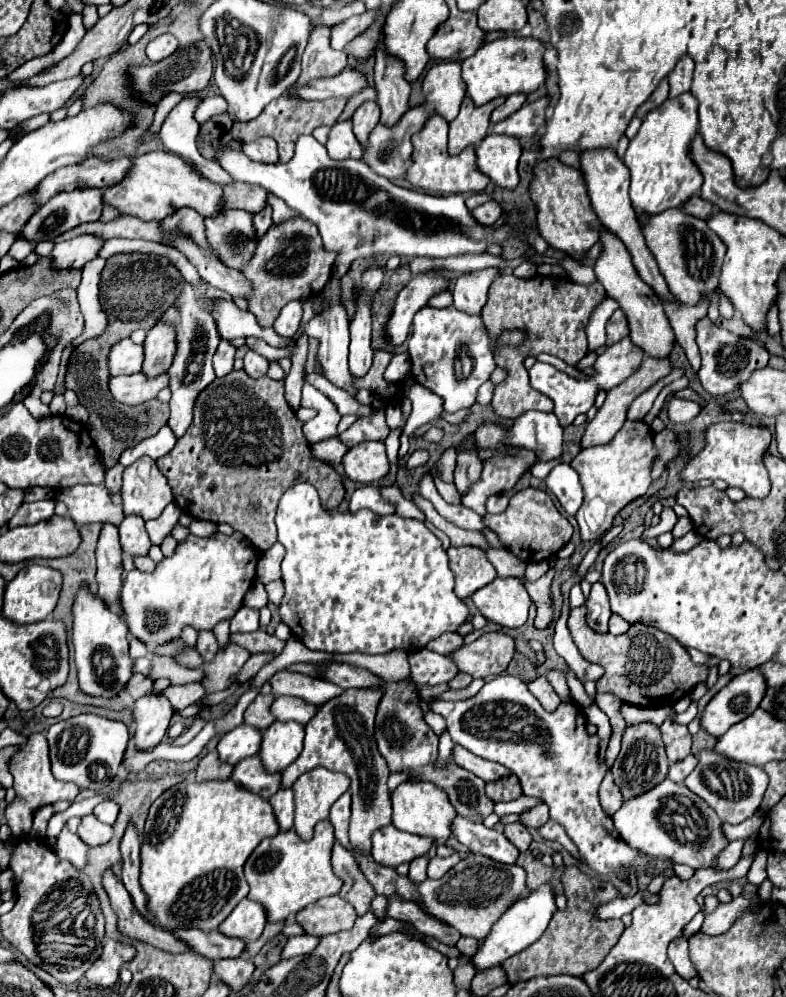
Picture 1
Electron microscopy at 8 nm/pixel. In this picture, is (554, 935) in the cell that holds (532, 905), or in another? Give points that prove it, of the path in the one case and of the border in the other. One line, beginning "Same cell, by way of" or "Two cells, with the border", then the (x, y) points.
Two cells, with the border (500, 966), (504, 961), (516, 955), (516, 953), (520, 953), (520, 951), (527, 949), (532, 943), (538, 941), (548, 928), (552, 915), (557, 910)

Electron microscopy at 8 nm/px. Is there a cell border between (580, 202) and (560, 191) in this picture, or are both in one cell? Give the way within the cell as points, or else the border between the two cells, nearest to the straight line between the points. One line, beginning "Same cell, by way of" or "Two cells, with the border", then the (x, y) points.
Same cell, by way of (569, 199)

